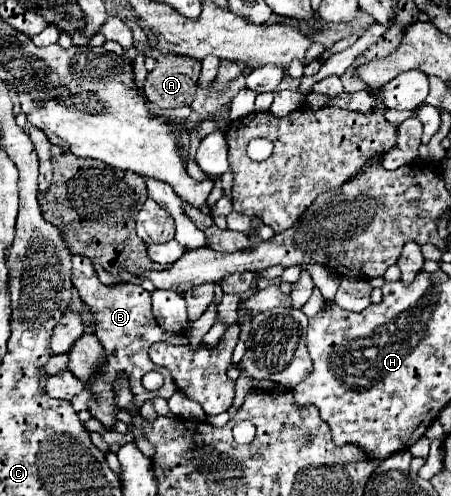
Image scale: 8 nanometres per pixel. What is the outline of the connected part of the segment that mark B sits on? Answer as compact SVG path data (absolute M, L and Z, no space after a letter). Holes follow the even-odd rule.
M73 256L73 286L77 288L83 304L89 306L89 312L93 312L95 316L95 336L101 342L103 350L105 350L105 364L99 370L99 374L95 374L95 378L87 384L89 390L93 392L93 398L89 402L89 414L103 422L103 426L107 430L115 428L117 422L117 414L121 412L119 406L115 406L115 380L119 378L119 374L123 374L129 380L131 386L131 394L135 394L135 410L139 410L147 400L155 398L155 396L163 396L163 398L171 398L177 390L175 386L171 386L171 374L167 368L155 366L147 354L149 346L153 342L169 342L169 344L189 344L185 334L173 334L163 330L151 312L151 300L149 300L149 292L145 292L141 286L137 284L117 284L117 286L105 286L97 280L97 274L93 270L93 264L89 258L85 256ZM157 370L165 376L165 384L163 388L159 388L157 392L149 392L143 388L141 378L143 374Z

